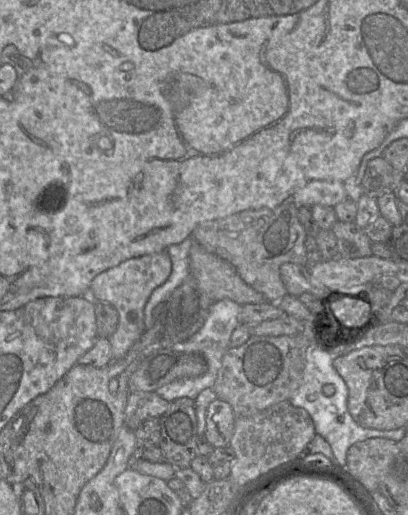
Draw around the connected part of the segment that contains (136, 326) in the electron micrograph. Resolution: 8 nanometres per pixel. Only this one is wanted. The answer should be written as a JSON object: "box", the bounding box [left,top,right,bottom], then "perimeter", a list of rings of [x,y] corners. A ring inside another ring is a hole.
{"box":[90,252,172,360],"perimeter":[[[167,252],[153,253],[127,259],[98,274],[90,289],[95,301],[111,304],[119,315],[116,331],[108,338],[112,360],[122,359],[145,332],[144,309],[152,292],[162,285],[172,271],[171,259]]]}

